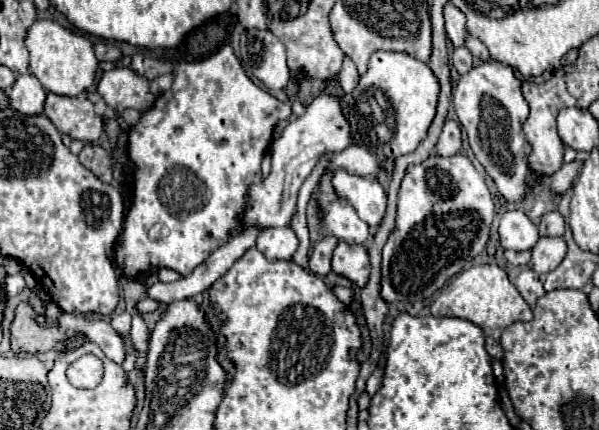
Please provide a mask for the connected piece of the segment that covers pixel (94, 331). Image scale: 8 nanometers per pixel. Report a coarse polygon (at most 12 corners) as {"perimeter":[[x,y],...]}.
{"perimeter":[[62,313],[64,329],[82,333],[108,359],[124,363],[124,341],[104,319]]}

